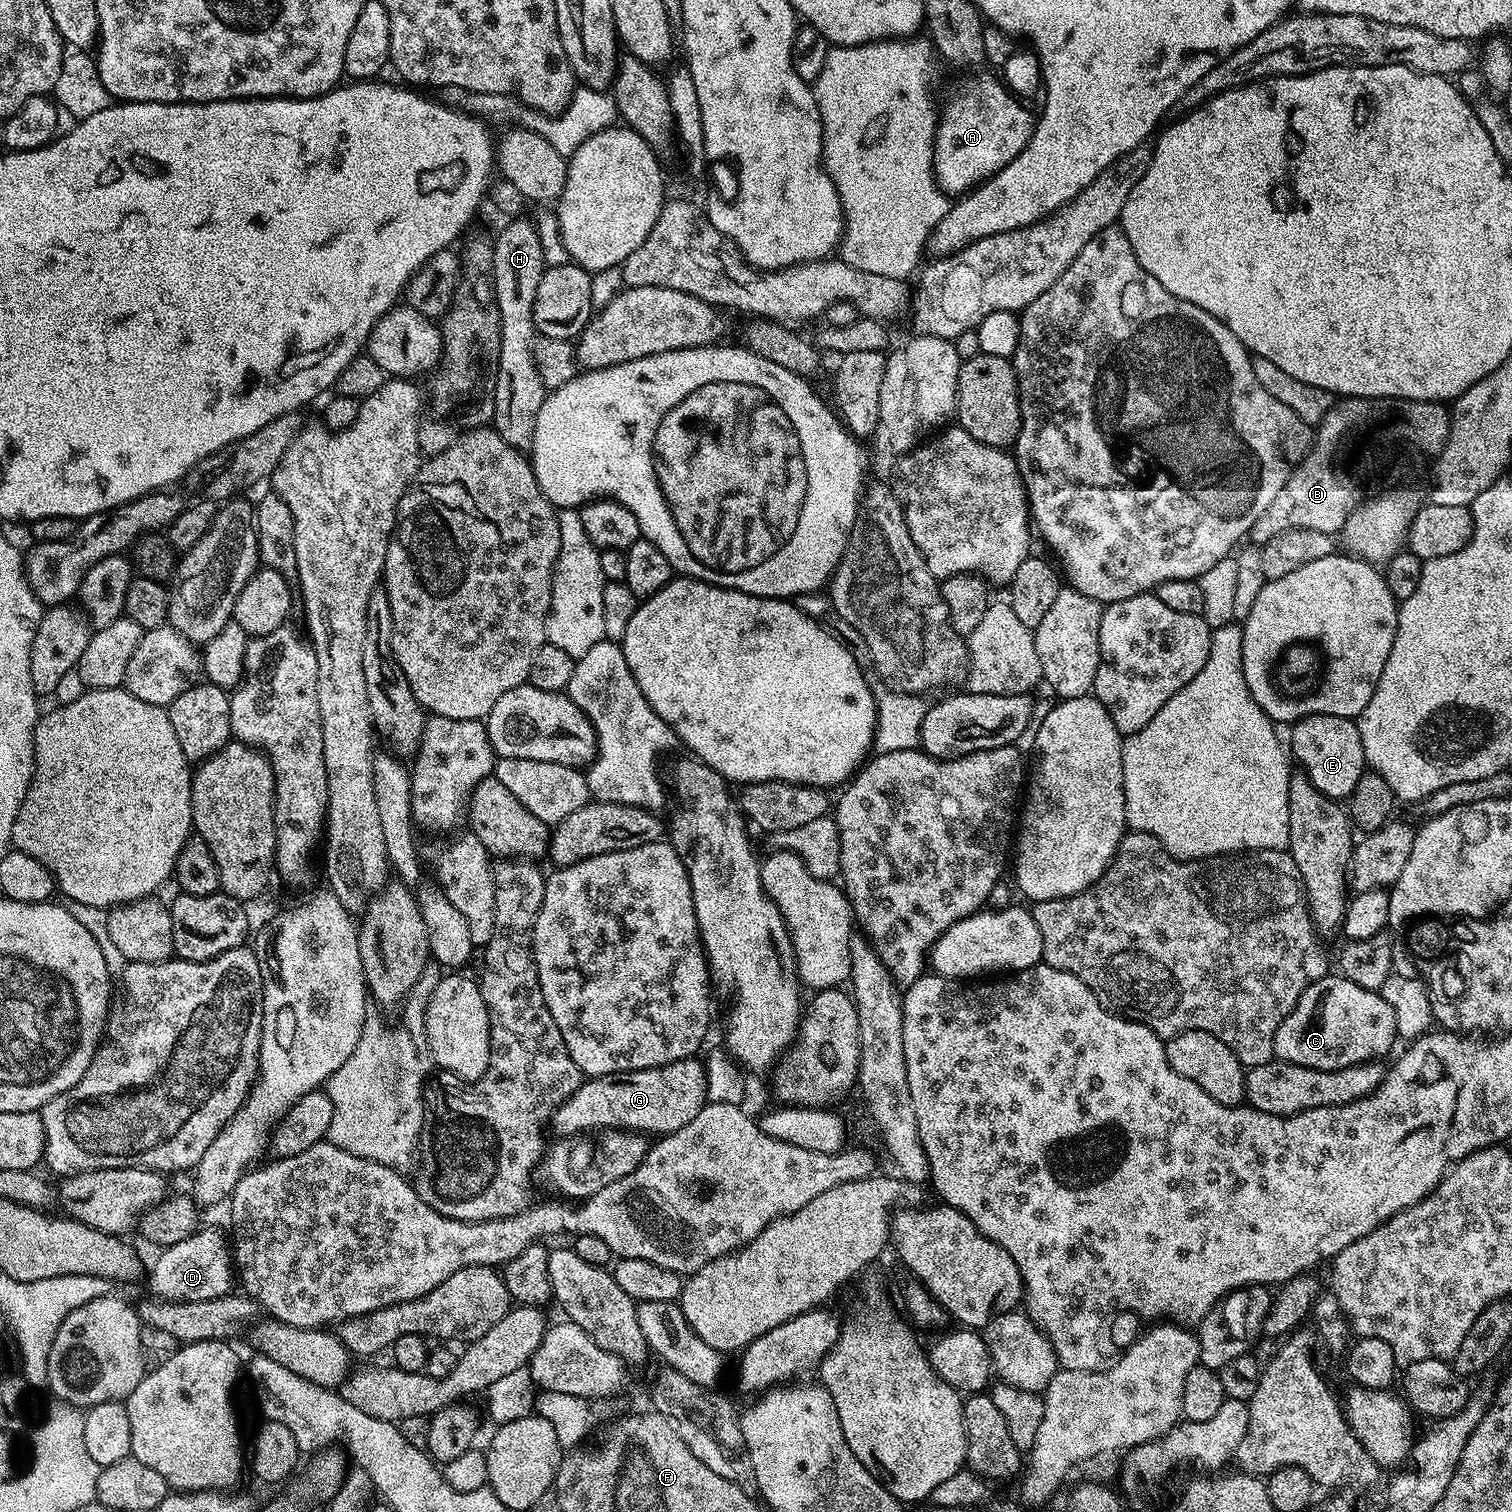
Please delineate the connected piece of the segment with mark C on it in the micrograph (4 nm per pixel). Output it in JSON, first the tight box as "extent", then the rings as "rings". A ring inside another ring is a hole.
{"extent":[1274,975,1398,1070],"rings":[[[1342,975],[1316,980],[1298,998],[1274,1034],[1274,1057],[1314,1070],[1342,1070],[1346,1066],[1379,1061],[1398,1040],[1396,1011],[1380,992],[1354,986]]]}

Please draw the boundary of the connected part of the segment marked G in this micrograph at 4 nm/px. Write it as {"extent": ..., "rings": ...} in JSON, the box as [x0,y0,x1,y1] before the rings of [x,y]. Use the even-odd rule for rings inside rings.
{"extent":[550,1058,707,1138],"rings":[[[696,1058],[675,1060],[657,1068],[585,1079],[571,1098],[556,1107],[550,1128],[560,1136],[608,1128],[604,1130],[639,1132],[649,1138],[659,1138],[686,1126],[686,1122],[704,1108],[707,1100],[703,1063]]]}

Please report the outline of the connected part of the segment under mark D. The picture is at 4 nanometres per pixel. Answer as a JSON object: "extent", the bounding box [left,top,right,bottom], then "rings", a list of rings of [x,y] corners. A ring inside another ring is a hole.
{"extent":[148,1228,234,1301],"rings":[[[200,1228],[174,1246],[164,1248],[161,1253],[154,1262],[148,1280],[151,1290],[149,1293],[153,1297],[170,1301],[208,1301],[231,1293],[232,1280],[234,1284],[234,1260],[225,1233],[223,1236],[212,1228]]]}

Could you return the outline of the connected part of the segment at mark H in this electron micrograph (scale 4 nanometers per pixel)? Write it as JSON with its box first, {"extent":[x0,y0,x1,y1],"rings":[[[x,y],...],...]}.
{"extent":[490,219,546,450],"rings":[[[509,219],[508,225],[497,234],[492,244],[492,287],[496,290],[500,315],[500,353],[490,424],[499,436],[510,442],[510,446],[528,450],[532,446],[538,410],[542,410],[546,395],[542,378],[538,378],[538,366],[534,366],[532,357],[532,342],[538,335],[534,322],[534,298],[546,265],[535,223],[524,219]]]}

